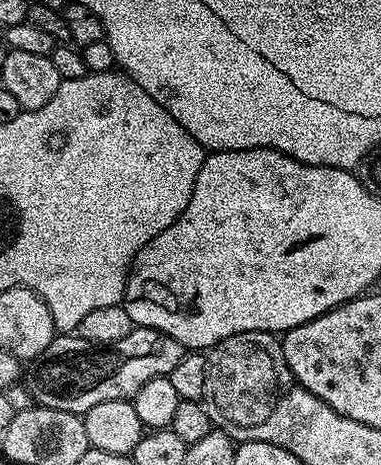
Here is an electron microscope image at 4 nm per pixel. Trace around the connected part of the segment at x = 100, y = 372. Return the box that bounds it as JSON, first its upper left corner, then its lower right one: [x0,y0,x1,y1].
[24,326,184,415]

